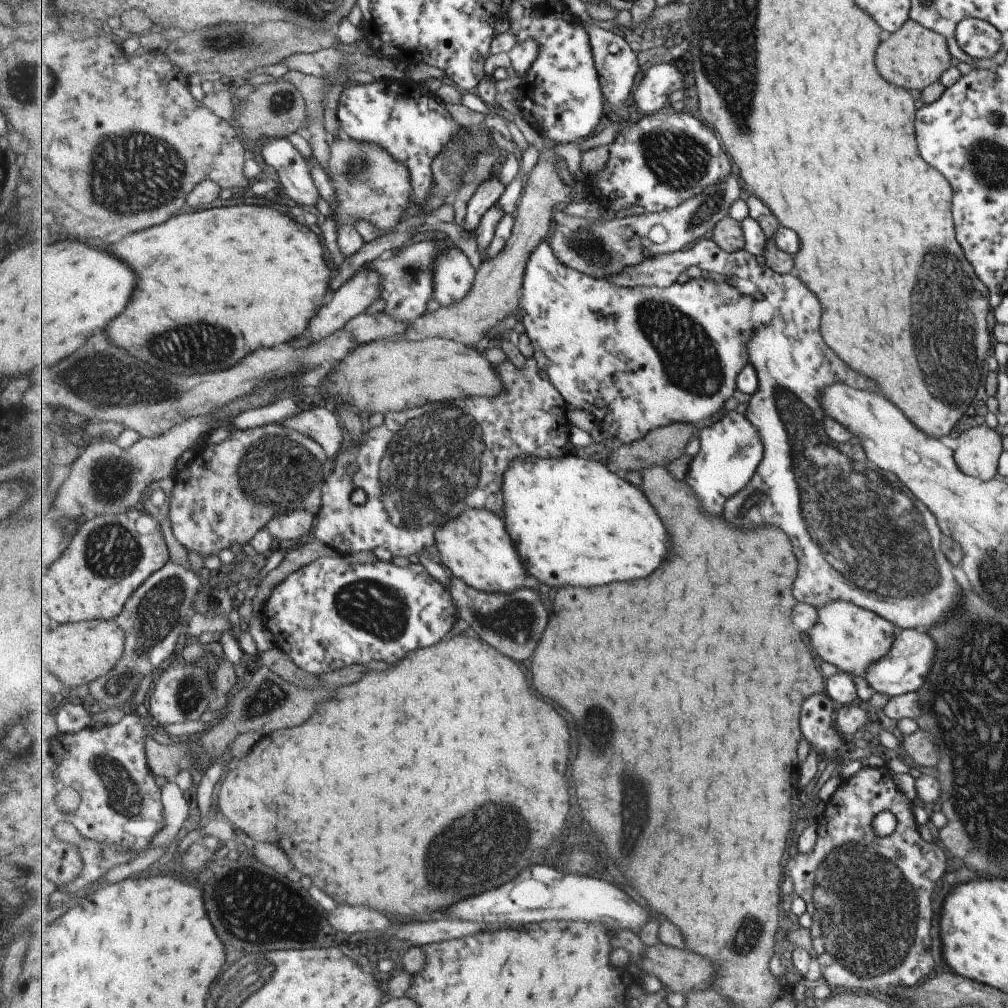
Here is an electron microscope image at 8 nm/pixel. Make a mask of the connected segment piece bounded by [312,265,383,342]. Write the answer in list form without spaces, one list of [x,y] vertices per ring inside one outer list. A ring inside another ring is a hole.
[[[367,265],[331,297],[312,324],[313,342],[341,331],[357,316],[364,314],[376,300],[383,298],[383,276]]]

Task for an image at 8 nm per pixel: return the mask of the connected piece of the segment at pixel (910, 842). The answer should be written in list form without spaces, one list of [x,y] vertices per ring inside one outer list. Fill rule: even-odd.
[[[862,767],[856,774],[839,784],[837,791],[825,803],[825,811],[818,818],[817,841],[809,853],[799,853],[790,864],[788,864],[788,874],[794,884],[794,893],[798,894],[807,904],[807,913],[811,916],[812,926],[809,928],[812,944],[818,954],[818,962],[821,968],[821,976],[826,978],[826,983],[833,991],[841,990],[862,990],[877,991],[889,994],[900,988],[908,988],[917,985],[932,968],[934,968],[934,958],[930,952],[930,920],[932,920],[932,892],[938,882],[938,878],[944,874],[946,868],[946,854],[935,842],[927,842],[918,833],[918,824],[914,816],[914,803],[904,793],[902,793],[894,783],[892,775],[886,767],[871,768]],[[890,811],[897,818],[897,825],[891,835],[879,837],[872,830],[872,821],[877,814]]]

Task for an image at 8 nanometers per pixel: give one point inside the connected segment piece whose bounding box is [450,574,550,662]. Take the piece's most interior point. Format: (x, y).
(506, 621)

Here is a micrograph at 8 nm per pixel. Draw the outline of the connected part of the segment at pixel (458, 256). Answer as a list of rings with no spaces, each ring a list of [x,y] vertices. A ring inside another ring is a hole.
[[[450,245],[436,261],[434,298],[444,307],[459,303],[471,293],[476,279],[477,271],[468,254]]]

